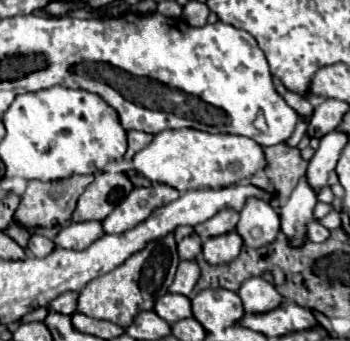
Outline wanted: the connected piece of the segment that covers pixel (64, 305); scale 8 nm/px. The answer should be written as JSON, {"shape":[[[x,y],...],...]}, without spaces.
{"shape":[[[68,291],[68,293],[62,293],[58,299],[54,299],[48,309],[50,311],[58,311],[58,313],[64,313],[64,315],[72,315],[76,311],[76,299],[78,299],[78,293],[76,291]]]}

